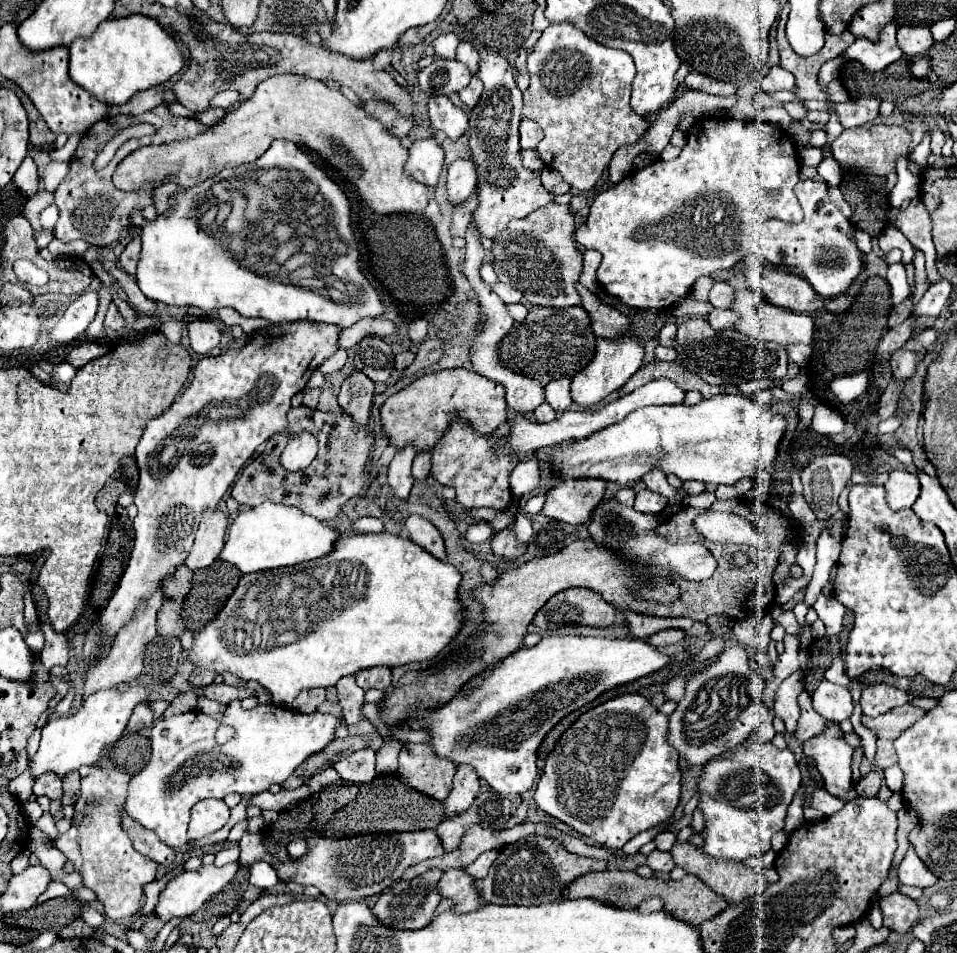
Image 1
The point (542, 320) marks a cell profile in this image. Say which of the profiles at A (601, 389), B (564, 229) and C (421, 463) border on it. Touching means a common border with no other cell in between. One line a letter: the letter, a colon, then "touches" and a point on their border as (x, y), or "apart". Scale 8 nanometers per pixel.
A: touches (591, 359)
B: touches (554, 306)
C: apart

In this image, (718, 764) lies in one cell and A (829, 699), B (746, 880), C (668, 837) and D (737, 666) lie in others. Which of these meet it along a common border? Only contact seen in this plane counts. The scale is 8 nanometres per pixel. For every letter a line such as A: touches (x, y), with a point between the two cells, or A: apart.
A: apart
B: touches (719, 859)
C: apart
D: touches (727, 752)

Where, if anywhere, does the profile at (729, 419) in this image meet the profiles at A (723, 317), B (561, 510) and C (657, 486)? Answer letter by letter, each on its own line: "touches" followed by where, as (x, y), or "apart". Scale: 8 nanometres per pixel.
A: apart
B: touches (582, 478)
C: touches (655, 468)

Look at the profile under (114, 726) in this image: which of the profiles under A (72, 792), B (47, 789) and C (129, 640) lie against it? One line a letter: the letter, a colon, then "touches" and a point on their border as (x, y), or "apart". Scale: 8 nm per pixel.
A: touches (69, 772)
B: touches (49, 772)
C: touches (109, 688)

